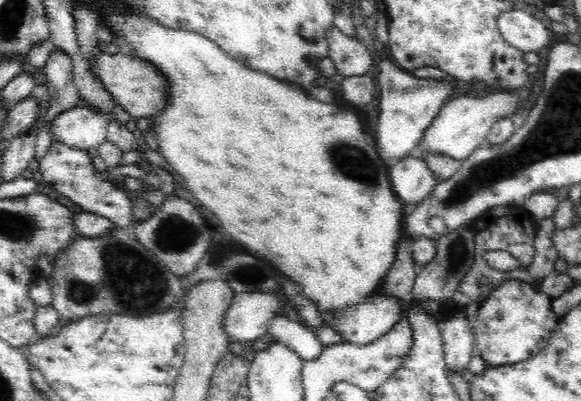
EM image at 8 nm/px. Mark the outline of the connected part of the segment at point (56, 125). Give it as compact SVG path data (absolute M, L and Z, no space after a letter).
M81 104L60 113L52 121L50 130L54 133L55 141L88 151L107 141L108 124L109 120L103 114Z

